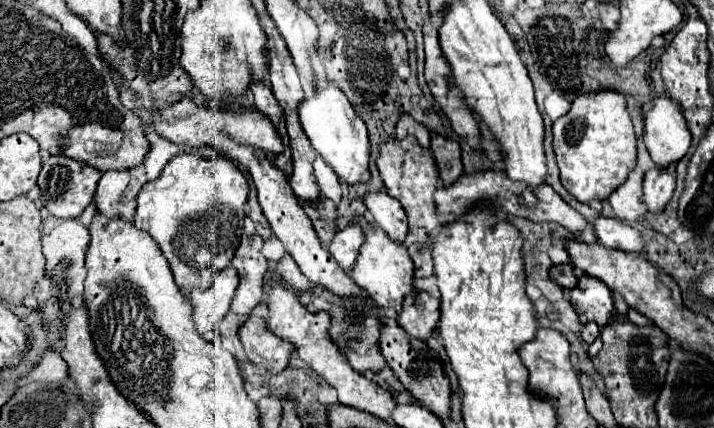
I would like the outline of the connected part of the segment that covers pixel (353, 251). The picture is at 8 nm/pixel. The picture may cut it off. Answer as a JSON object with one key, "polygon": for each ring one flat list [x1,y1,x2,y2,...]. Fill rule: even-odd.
{"polygon":[[349,224,343,230,339,230,329,246,329,252,333,254,333,258,339,262,339,266,347,272,353,264,355,258,359,254,361,244,365,242,365,234,363,234,363,226,361,224]]}

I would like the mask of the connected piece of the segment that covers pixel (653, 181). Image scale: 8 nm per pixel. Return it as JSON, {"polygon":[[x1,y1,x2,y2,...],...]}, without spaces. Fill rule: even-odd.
{"polygon":[[651,168,643,178,643,198,647,210,653,214,663,212,673,196,673,190,675,190,675,174,671,170]]}

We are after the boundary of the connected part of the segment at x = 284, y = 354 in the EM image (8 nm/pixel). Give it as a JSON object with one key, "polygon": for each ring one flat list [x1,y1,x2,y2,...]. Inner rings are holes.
{"polygon":[[249,316,239,330,239,338,243,342,249,360,253,360,255,364,261,364,271,372,281,372,289,364,293,346,277,338,269,330,269,326,265,326,263,318]]}

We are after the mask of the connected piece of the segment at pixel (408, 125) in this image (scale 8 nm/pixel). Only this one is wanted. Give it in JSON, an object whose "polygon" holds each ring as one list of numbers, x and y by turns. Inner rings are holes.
{"polygon":[[403,114,403,116,399,118,399,122,397,122,397,134,395,134,395,136,397,136,397,138,415,136,423,148,429,148,429,130,427,130,423,124,415,122,409,114]]}

